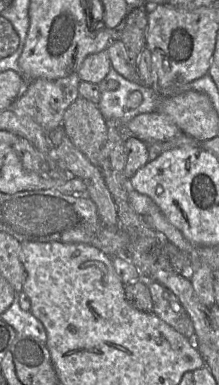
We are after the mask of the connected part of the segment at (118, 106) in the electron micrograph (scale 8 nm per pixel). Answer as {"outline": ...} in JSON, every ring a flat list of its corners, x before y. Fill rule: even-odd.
{"outline":[[111,66,107,76,98,83,98,87,102,88,102,95,100,95,97,106,103,118,105,120,109,120,109,117,113,119,121,118,127,109,126,97,128,92,130,90,135,91,135,88,139,89,139,84,142,83,127,80],[111,80,118,82,118,88,116,90,110,91,107,89,107,82]]}

